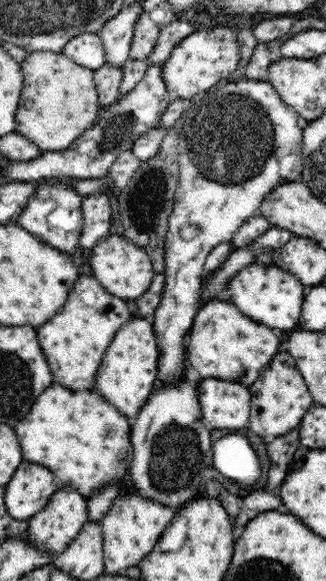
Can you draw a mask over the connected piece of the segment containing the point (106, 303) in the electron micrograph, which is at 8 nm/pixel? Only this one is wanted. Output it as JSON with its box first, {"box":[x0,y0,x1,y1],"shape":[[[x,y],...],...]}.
{"box":[38,272,135,391],"shape":[[[80,272],[60,314],[38,328],[38,340],[54,382],[70,390],[94,391],[94,378],[107,347],[118,329],[135,315],[131,303],[110,294],[92,274]]]}

